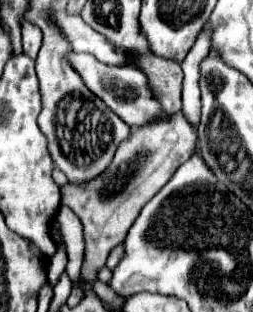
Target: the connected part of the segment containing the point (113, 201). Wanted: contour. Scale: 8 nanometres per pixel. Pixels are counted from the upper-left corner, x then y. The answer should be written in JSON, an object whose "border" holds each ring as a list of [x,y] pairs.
{"border":[[[177,112],[169,122],[133,128],[131,138],[121,142],[109,168],[93,178],[93,182],[67,182],[61,186],[61,204],[69,206],[85,228],[87,256],[81,276],[87,280],[87,284],[97,280],[95,274],[101,266],[105,266],[109,252],[125,240],[125,234],[129,232],[129,226],[133,226],[133,218],[137,218],[141,206],[145,206],[145,202],[149,202],[149,198],[153,198],[153,194],[157,194],[165,182],[169,182],[173,172],[191,158],[195,142],[197,134],[193,126],[185,120],[183,112]]]}

